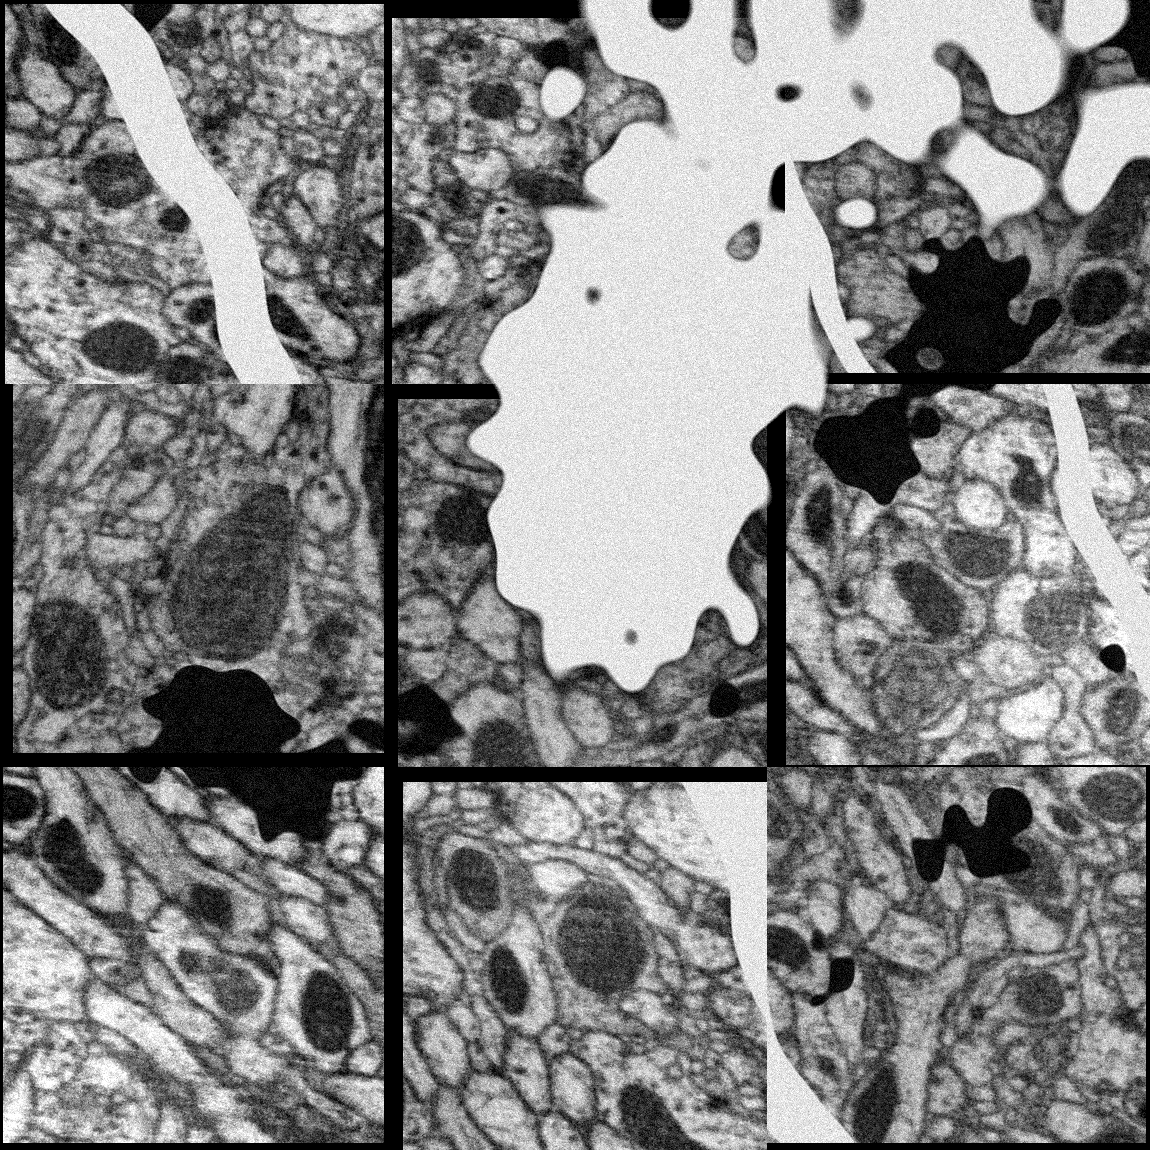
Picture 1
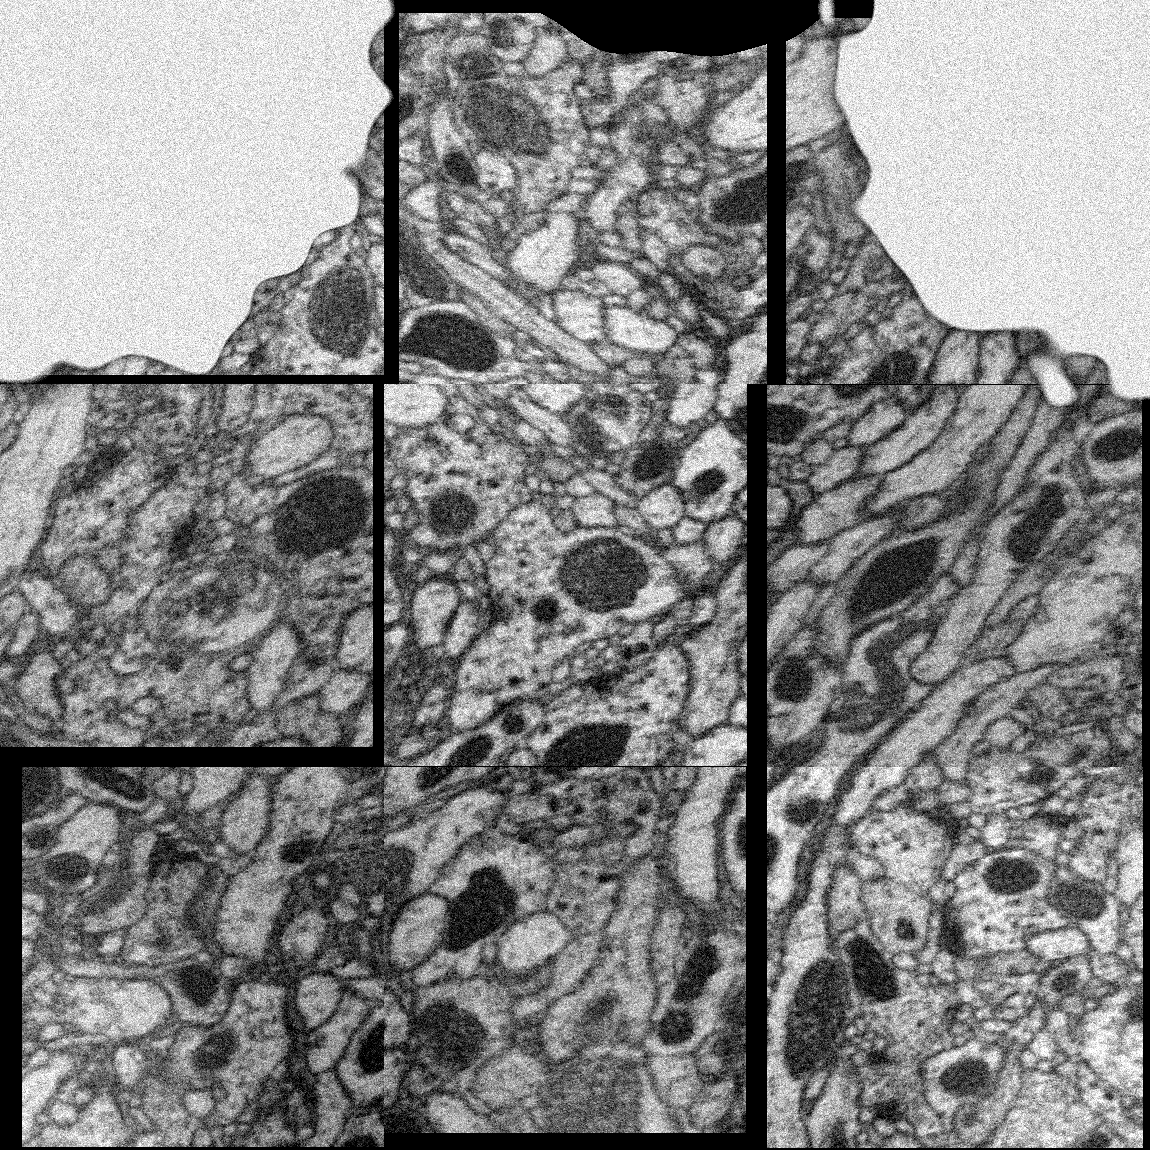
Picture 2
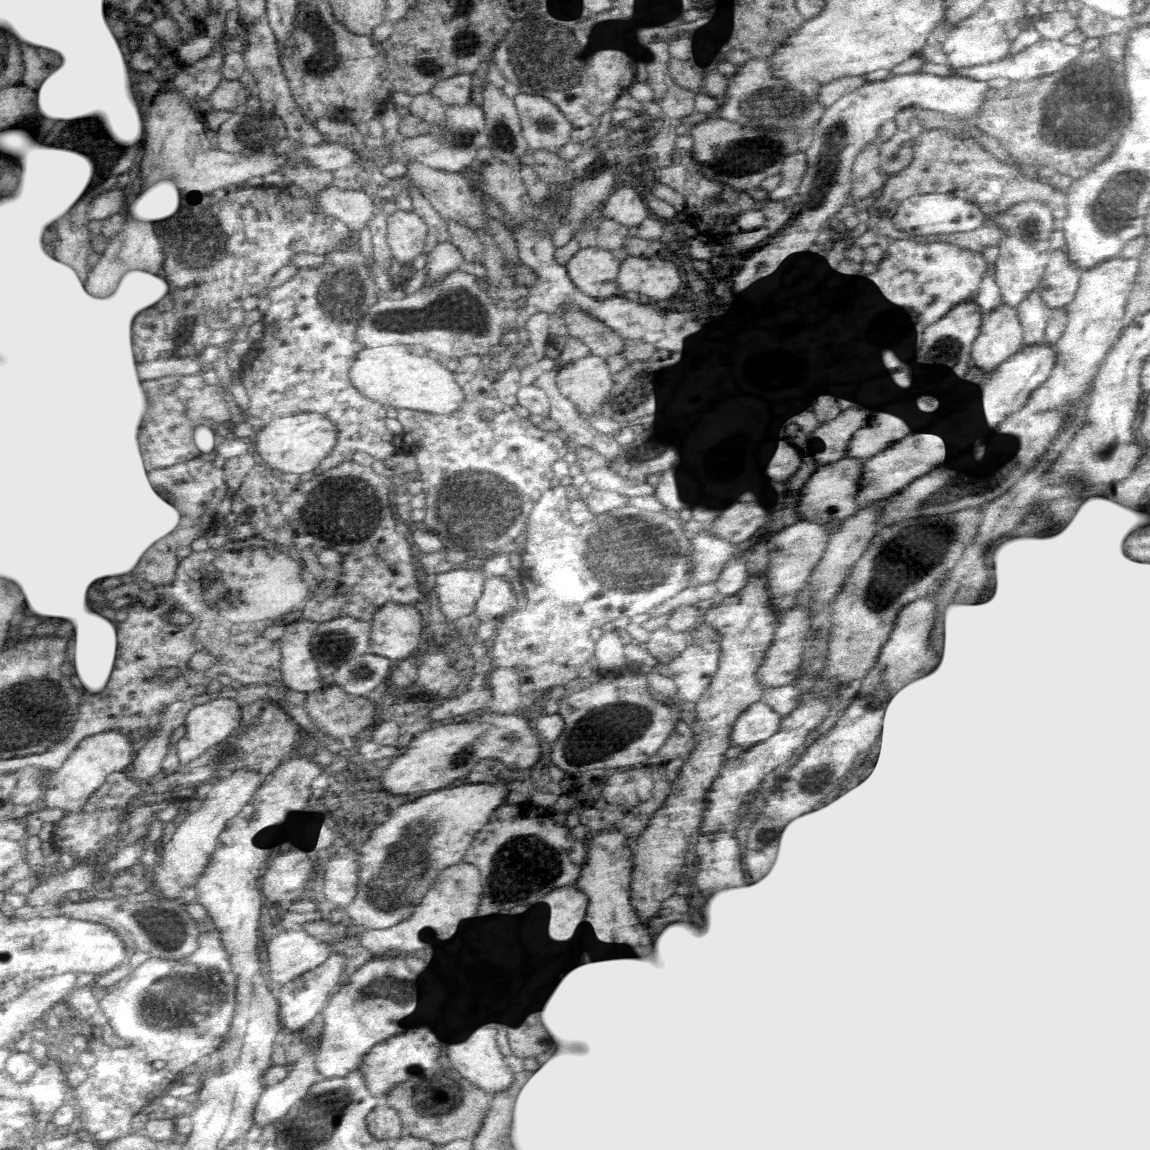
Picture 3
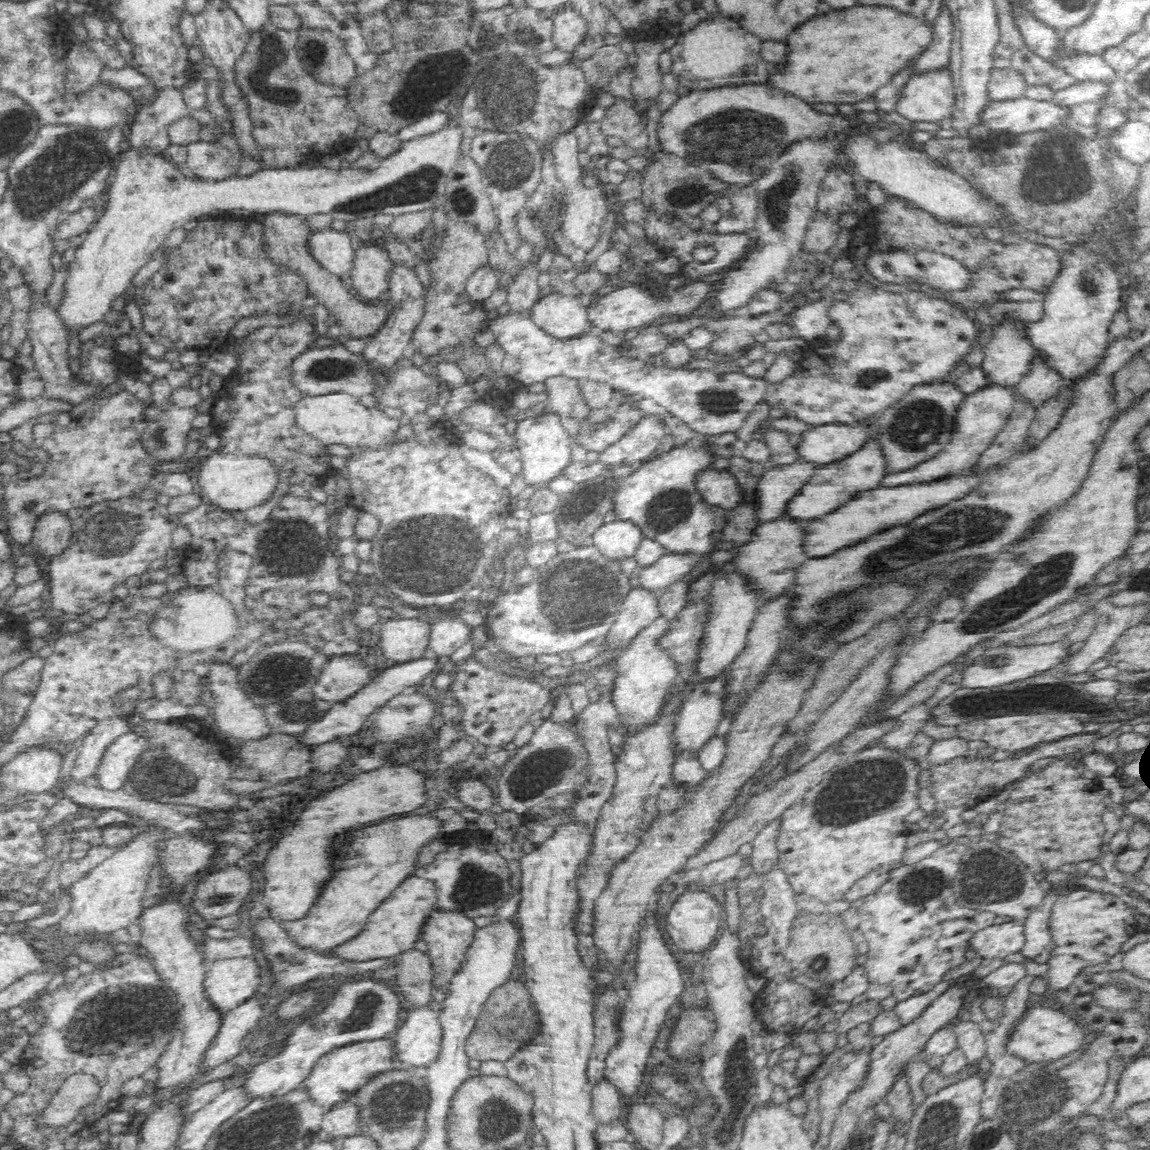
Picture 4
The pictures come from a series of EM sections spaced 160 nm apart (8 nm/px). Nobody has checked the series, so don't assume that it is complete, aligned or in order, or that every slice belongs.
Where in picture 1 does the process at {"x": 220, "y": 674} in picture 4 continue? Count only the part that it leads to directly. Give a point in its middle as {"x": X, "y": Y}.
{"x": 486, "y": 619}

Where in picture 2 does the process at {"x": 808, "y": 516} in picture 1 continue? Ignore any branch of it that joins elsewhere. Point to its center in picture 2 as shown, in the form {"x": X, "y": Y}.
{"x": 690, "y": 1008}

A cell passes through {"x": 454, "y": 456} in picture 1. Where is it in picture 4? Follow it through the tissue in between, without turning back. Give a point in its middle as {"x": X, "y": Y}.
{"x": 234, "y": 483}

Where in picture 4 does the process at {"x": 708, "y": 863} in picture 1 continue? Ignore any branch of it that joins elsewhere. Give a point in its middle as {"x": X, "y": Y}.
{"x": 840, "y": 58}

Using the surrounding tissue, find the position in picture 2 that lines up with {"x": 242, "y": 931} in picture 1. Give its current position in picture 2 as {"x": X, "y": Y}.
{"x": 874, "y": 586}

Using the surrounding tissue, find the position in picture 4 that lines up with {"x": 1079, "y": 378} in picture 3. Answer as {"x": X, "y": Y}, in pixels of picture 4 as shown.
{"x": 1074, "y": 448}

